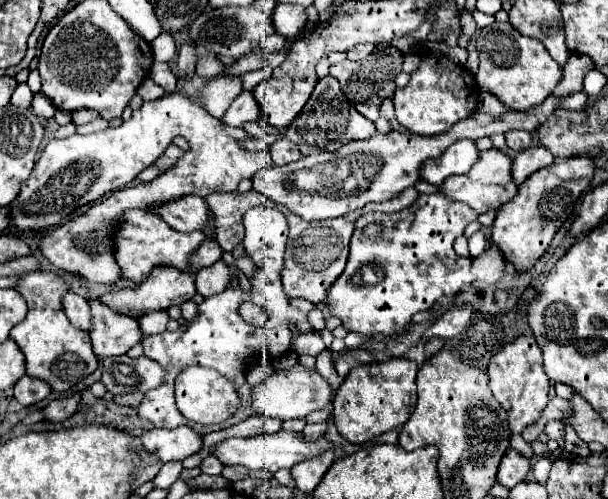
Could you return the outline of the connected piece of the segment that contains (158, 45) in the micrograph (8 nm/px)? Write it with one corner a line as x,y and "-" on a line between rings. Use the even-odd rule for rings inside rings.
160,34
158,38
154,38
150,42
150,46
152,46
154,60
160,60
160,62
170,62
170,58
176,52
176,46
174,46
174,40
170,34

